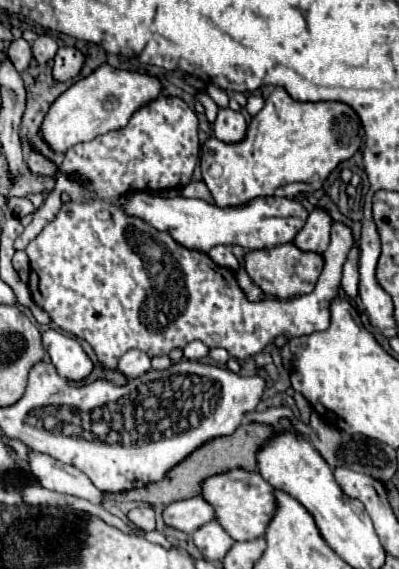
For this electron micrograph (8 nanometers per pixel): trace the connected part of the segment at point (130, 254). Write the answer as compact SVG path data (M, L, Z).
M90 200L90 202L64 202L58 210L58 214L54 216L54 220L50 220L44 230L28 244L26 248L26 254L30 258L30 280L28 280L28 288L30 288L30 294L32 294L32 300L50 314L52 322L56 326L60 326L64 332L72 334L72 336L78 336L82 340L86 340L92 350L96 352L98 360L106 366L106 368L116 368L116 362L120 360L120 356L132 348L138 348L142 352L146 352L150 358L154 356L160 356L160 354L168 354L172 348L184 348L188 342L192 340L202 340L208 348L224 348L228 350L228 354L236 360L246 360L258 352L264 350L264 346L268 342L272 342L276 336L286 336L288 340L290 338L296 338L296 336L304 336L304 334L310 334L310 332L320 332L320 330L326 330L328 324L330 324L330 300L338 294L338 288L340 288L340 276L342 276L342 266L346 262L346 256L350 252L350 248L354 246L354 240L352 240L352 230L340 222L332 224L332 232L330 232L330 246L328 250L322 254L324 258L324 268L322 268L322 274L314 286L314 290L310 294L302 294L302 296L294 296L294 298L288 298L288 300L274 300L274 298L266 298L266 304L250 304L250 300L246 300L246 296L242 296L242 290L238 288L238 282L234 280L234 274L218 264L214 264L210 260L208 254L204 252L198 252L198 250L188 250L184 246L180 246L168 232L160 232L156 228L152 228L150 224L146 224L144 220L136 218L136 216L128 216L124 212L124 208L120 208L118 204L110 204L110 202L104 202L104 200Z

